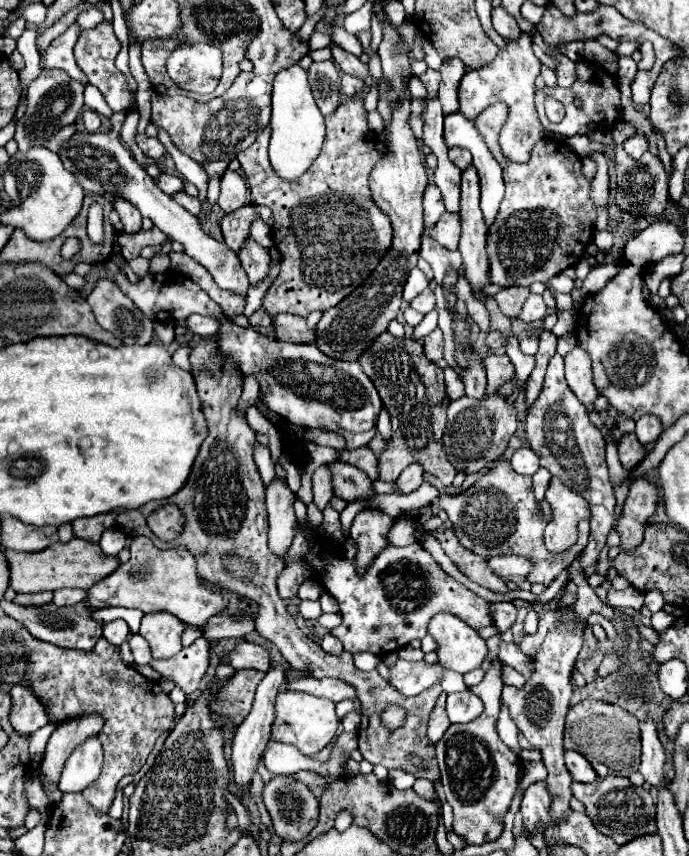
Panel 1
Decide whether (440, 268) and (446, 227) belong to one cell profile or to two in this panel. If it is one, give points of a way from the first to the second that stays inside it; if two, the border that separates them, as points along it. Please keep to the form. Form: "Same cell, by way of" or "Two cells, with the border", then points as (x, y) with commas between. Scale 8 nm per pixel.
Two cells, with the border (423, 234), (432, 237), (433, 240), (438, 241), (446, 249), (458, 250)

